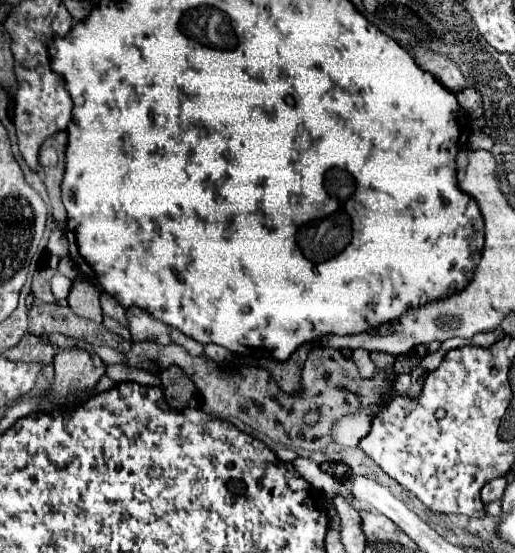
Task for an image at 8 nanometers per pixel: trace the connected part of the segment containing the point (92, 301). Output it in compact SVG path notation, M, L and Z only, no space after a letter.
M74 281L68 295L68 305L78 317L86 317L96 323L102 323L103 312L100 309L100 291L88 281Z

